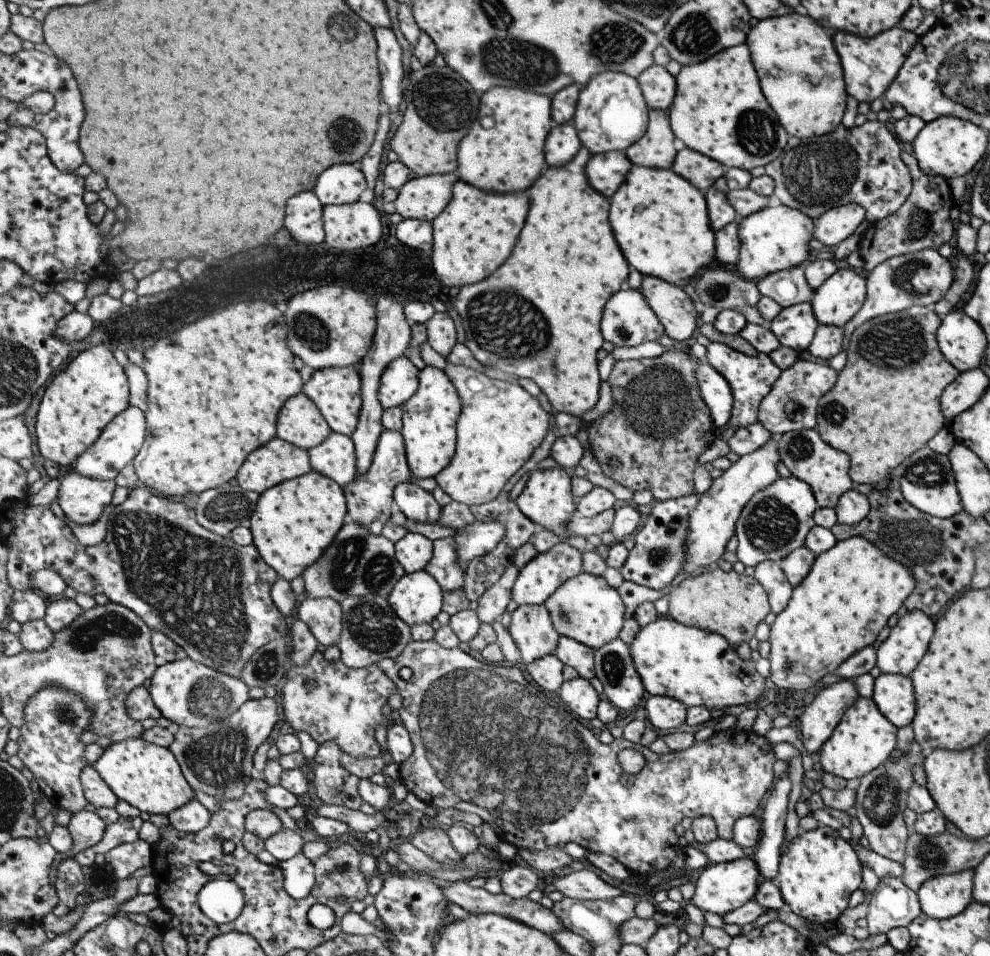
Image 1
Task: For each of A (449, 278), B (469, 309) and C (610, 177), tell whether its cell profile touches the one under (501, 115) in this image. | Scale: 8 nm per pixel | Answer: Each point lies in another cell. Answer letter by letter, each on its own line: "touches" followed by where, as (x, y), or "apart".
A: touches (491, 191)
B: touches (534, 183)
C: apart

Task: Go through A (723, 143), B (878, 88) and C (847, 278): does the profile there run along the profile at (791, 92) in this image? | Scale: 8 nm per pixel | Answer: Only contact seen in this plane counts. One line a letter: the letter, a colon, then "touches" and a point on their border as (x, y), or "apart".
A: touches (762, 93)
B: touches (839, 63)
C: apart

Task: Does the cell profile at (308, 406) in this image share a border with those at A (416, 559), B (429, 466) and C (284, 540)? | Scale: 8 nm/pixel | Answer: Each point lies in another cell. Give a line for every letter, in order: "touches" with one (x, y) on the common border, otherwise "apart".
A: apart
B: apart
C: apart

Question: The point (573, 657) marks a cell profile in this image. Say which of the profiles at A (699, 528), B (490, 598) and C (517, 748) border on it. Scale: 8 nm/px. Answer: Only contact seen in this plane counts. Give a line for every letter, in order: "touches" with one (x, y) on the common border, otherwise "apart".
A: apart
B: apart
C: apart

